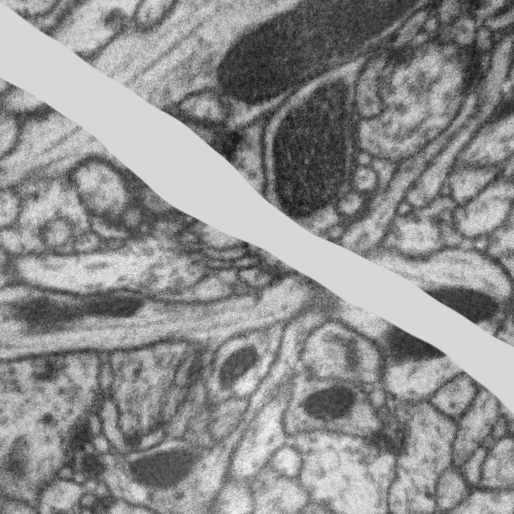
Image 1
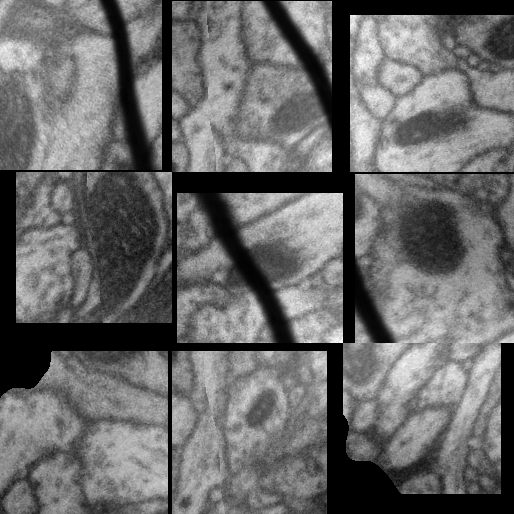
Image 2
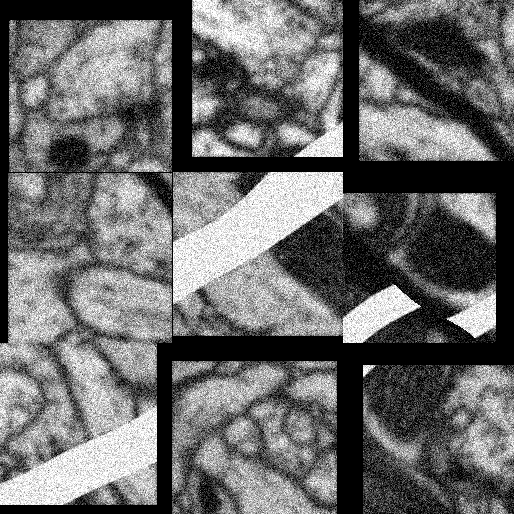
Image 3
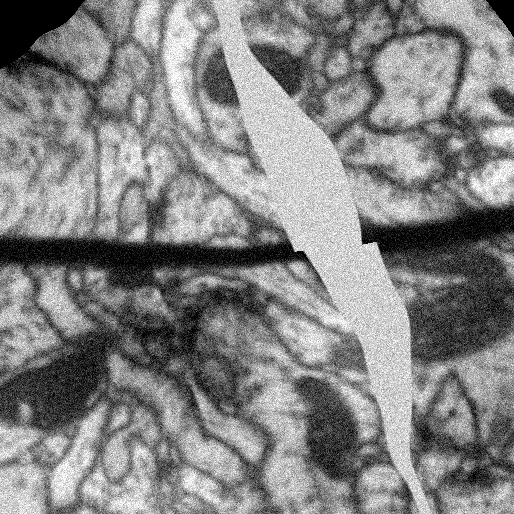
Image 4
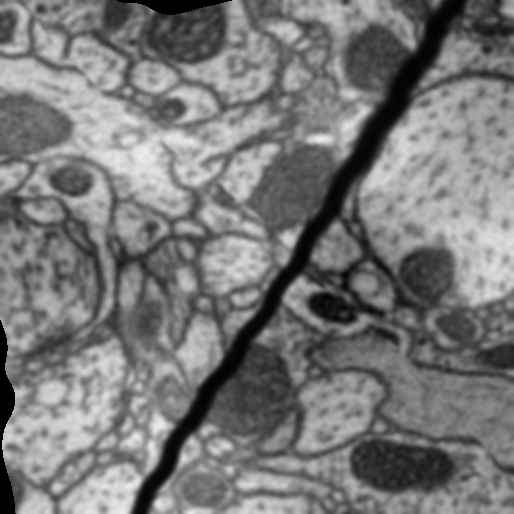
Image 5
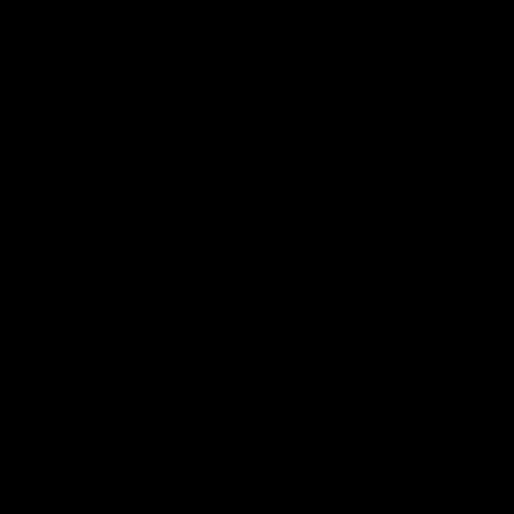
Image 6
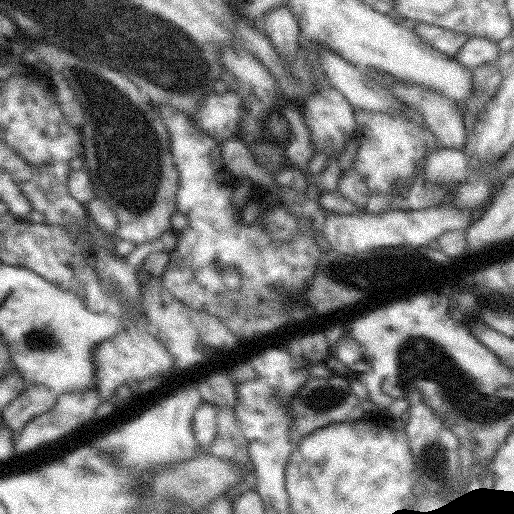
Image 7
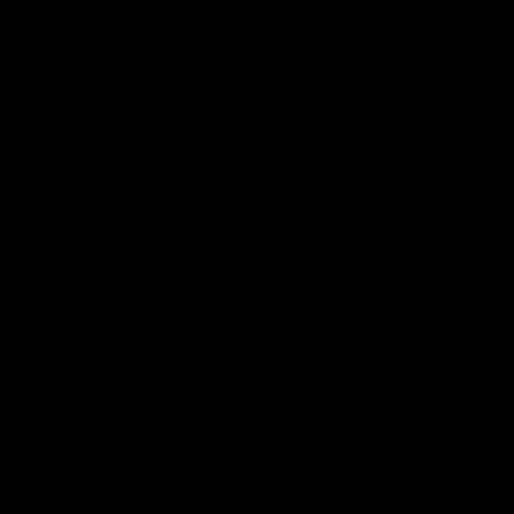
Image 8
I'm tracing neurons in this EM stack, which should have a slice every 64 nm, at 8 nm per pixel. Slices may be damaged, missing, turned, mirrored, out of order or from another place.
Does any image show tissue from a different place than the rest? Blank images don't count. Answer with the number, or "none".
5

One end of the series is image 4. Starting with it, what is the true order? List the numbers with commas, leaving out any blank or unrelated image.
4, 7, 2, 1, 3

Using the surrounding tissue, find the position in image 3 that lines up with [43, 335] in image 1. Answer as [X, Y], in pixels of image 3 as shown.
[155, 298]

